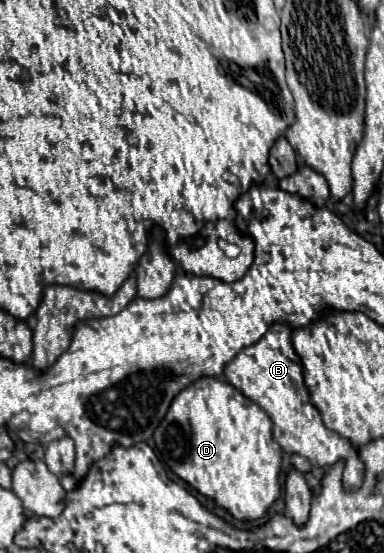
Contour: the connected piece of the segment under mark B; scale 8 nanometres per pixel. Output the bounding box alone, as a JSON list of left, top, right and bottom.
[223,323,363,490]

